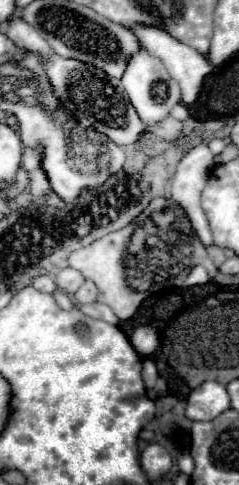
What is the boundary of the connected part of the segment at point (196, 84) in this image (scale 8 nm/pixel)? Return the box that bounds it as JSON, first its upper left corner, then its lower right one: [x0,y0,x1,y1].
[133,24,213,108]

